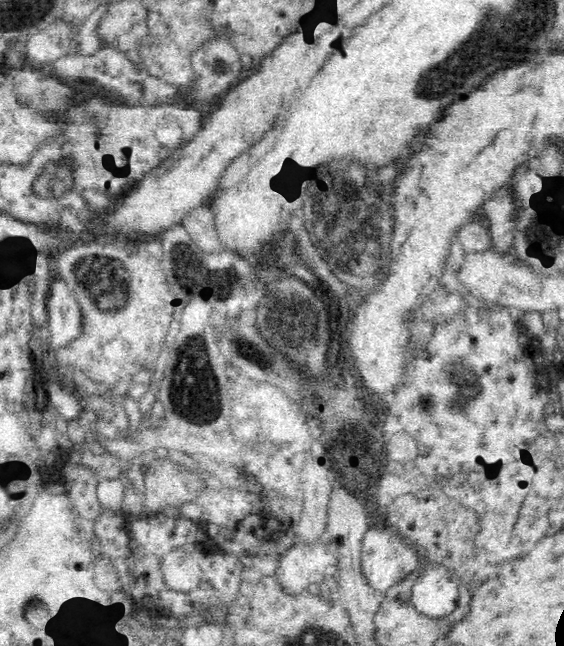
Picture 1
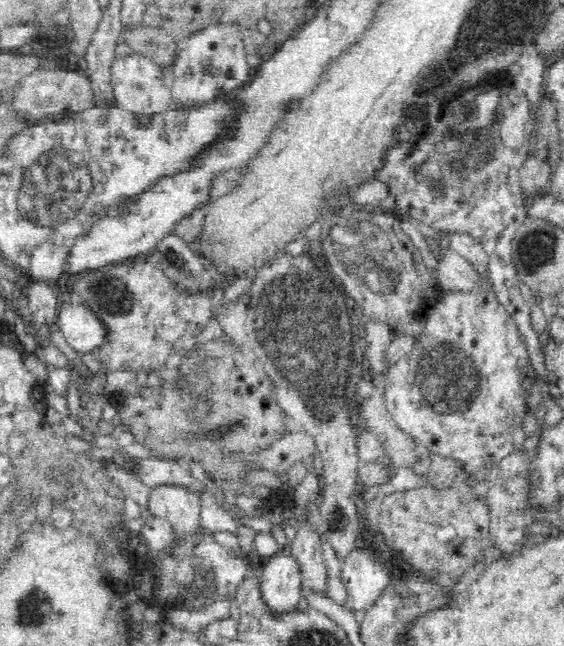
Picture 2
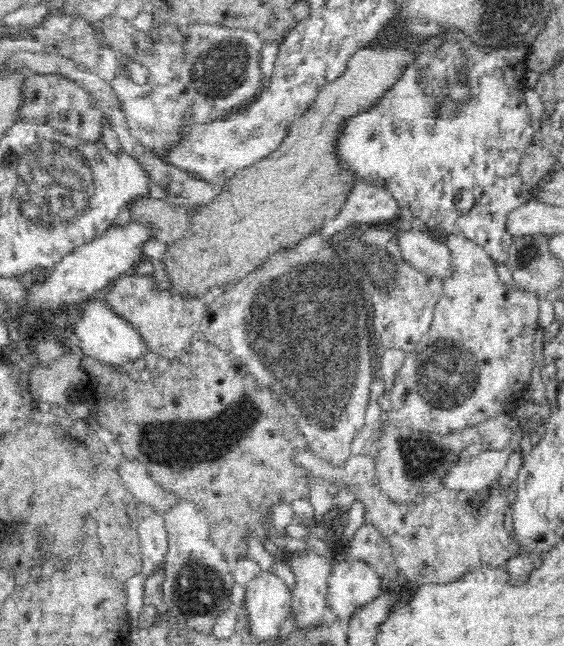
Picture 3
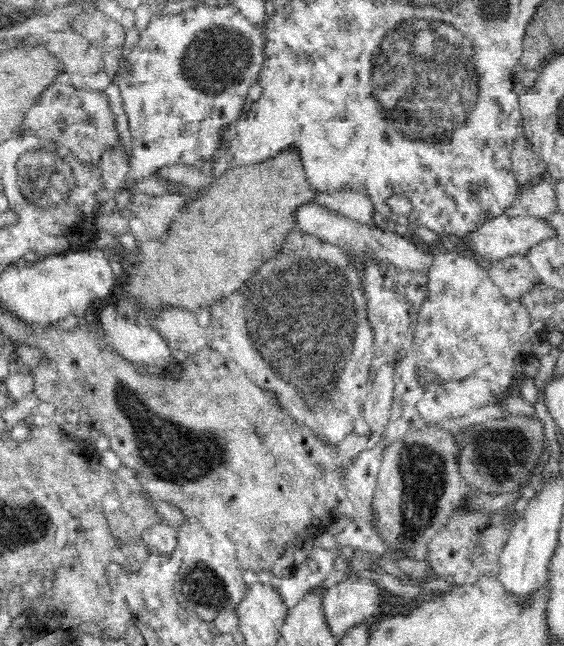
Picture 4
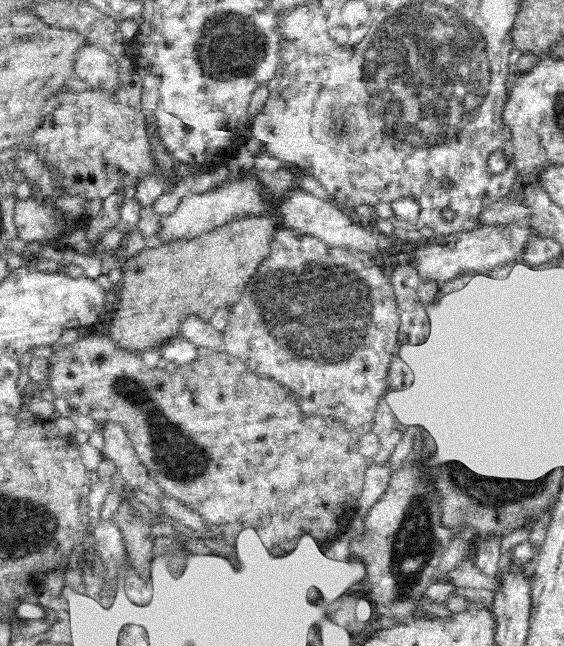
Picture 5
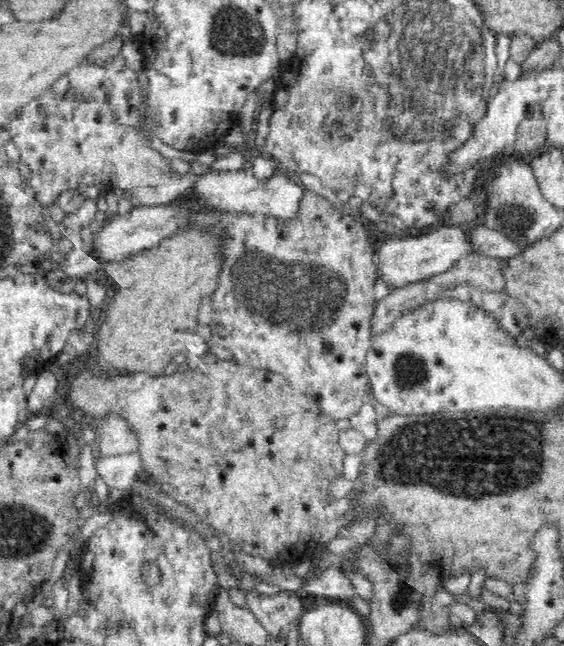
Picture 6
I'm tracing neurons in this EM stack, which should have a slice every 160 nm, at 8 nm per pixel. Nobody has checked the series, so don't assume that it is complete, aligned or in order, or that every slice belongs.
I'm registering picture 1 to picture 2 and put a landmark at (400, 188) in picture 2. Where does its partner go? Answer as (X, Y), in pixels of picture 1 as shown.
(393, 186)

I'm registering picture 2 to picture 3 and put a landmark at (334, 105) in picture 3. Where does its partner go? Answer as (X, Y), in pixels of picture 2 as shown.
(328, 108)

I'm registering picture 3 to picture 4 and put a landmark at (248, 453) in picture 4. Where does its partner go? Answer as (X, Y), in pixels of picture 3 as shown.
(249, 449)

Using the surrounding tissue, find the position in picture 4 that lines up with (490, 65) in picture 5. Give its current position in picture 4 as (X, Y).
(490, 73)

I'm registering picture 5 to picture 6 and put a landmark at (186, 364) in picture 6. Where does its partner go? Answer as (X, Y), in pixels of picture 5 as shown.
(184, 358)

